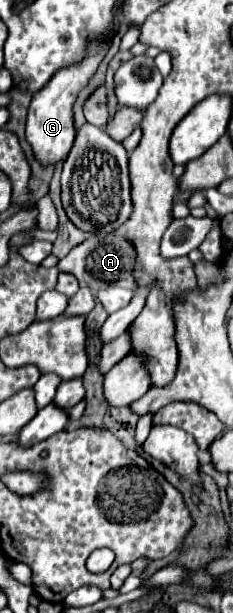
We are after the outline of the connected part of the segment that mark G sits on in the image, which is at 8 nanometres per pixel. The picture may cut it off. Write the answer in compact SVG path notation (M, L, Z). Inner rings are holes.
M95 42L95 46L89 48L89 58L85 58L81 64L71 66L69 70L63 68L59 70L49 84L39 90L29 106L29 116L27 116L27 128L25 128L25 138L31 144L33 156L39 164L43 166L55 166L57 162L63 162L73 146L75 140L75 126L73 126L73 112L71 106L75 102L77 92L89 82L93 72L97 70L99 62L103 60L105 52L109 50L109 44L103 46L103 42Z

